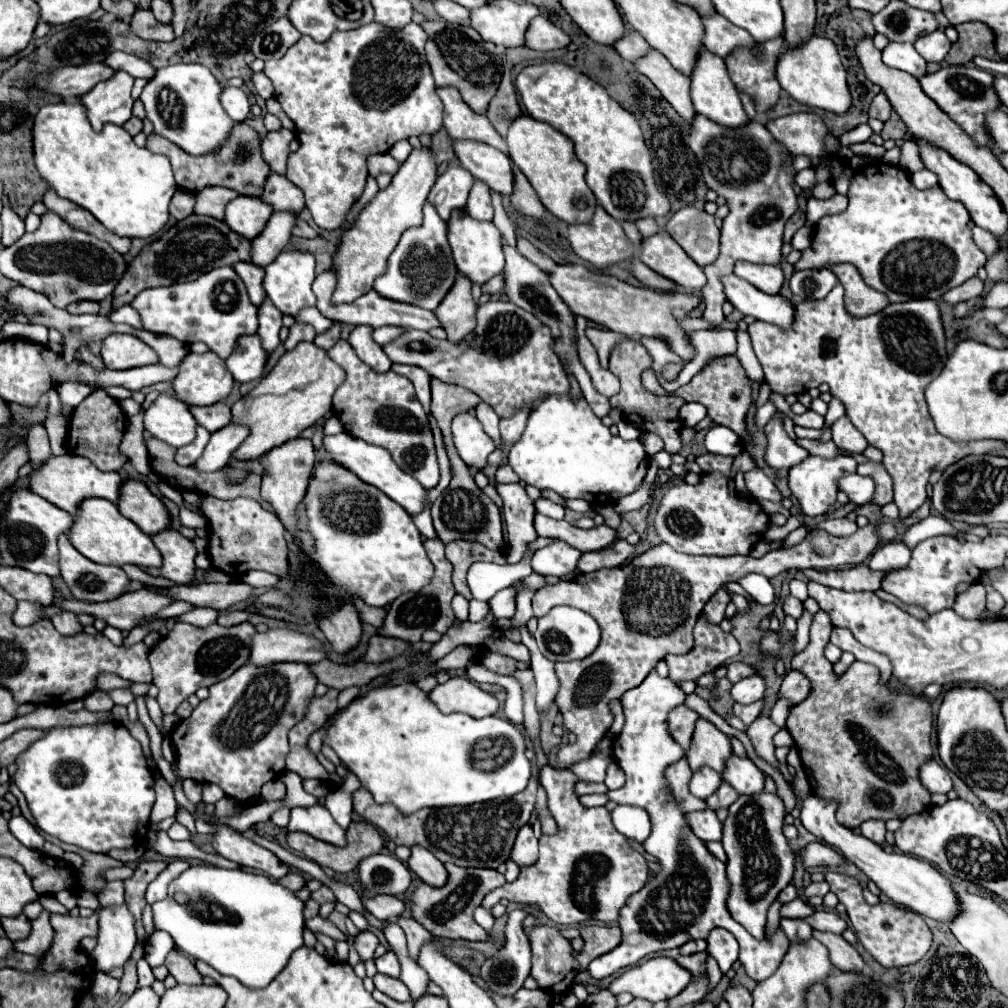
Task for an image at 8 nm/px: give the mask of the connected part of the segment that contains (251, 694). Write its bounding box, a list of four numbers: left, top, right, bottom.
[170,664,318,804]

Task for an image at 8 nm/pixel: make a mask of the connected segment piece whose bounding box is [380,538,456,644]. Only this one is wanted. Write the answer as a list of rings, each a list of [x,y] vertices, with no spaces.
[[[434,538],[434,540],[426,540],[424,542],[424,550],[428,554],[428,558],[432,560],[436,572],[434,572],[434,578],[432,582],[422,590],[422,592],[410,592],[410,594],[402,594],[398,600],[392,602],[388,614],[386,614],[386,620],[384,620],[384,628],[380,628],[380,634],[382,636],[392,636],[392,638],[400,638],[400,640],[406,640],[410,644],[414,642],[420,642],[422,638],[422,632],[432,628],[440,634],[446,634],[448,628],[454,624],[454,612],[450,608],[450,602],[454,598],[454,586],[452,586],[452,578],[450,578],[450,568],[452,564],[448,562],[448,558],[444,556],[444,544]]]

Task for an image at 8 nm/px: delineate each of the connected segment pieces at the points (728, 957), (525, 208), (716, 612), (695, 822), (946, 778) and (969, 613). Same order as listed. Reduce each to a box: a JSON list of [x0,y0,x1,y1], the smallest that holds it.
[[706,928,738,974],[510,164,546,220],[702,588,732,624],[688,810,722,842],[920,760,952,794],[954,582,986,618]]

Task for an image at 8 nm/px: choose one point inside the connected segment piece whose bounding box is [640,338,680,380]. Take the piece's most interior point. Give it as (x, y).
(657, 349)

